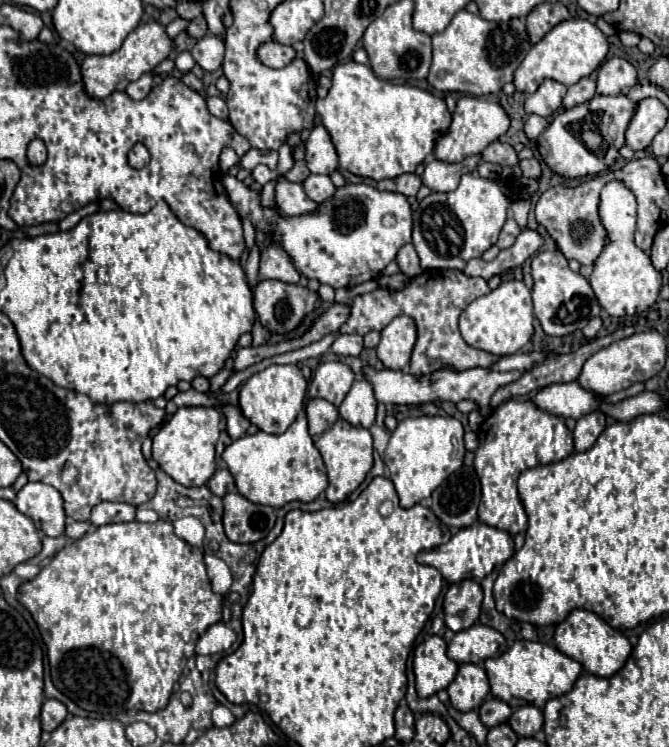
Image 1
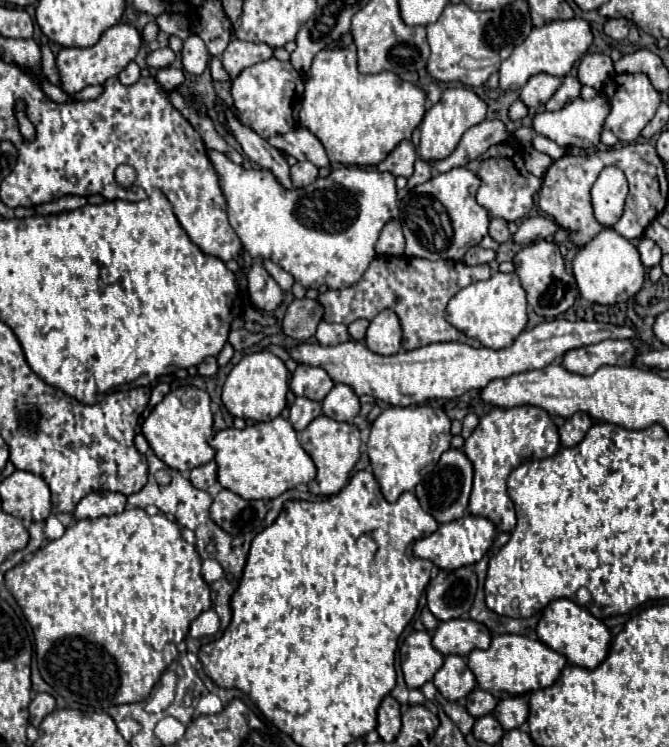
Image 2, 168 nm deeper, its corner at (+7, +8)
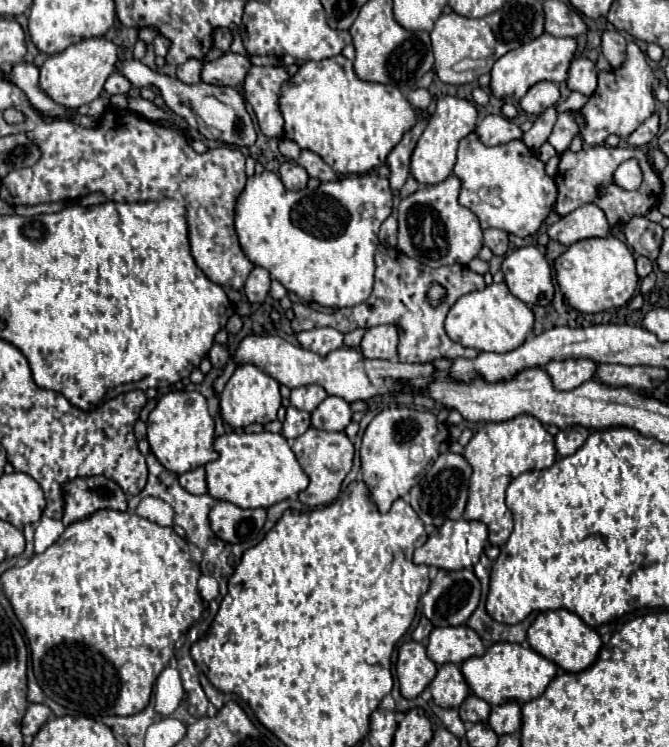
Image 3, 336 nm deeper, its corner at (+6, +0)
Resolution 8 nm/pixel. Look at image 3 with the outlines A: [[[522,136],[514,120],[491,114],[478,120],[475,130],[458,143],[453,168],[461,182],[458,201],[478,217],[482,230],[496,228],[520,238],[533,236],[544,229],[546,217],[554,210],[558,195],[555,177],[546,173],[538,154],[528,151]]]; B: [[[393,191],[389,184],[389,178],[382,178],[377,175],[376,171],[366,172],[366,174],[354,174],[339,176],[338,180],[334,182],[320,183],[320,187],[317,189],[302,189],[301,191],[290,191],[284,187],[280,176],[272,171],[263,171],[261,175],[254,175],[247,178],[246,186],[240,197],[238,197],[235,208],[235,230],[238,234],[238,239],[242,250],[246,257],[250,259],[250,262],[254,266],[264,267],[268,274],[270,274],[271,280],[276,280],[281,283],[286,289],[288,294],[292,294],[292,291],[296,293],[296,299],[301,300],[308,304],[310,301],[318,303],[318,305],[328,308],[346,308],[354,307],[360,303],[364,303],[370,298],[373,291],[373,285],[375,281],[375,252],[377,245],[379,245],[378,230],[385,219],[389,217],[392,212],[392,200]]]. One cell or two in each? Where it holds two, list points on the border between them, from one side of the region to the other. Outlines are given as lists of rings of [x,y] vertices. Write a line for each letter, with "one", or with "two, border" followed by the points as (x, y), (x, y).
A: two, border (475, 129), (479, 138), (488, 145), (501, 144), (516, 138), (520, 139)
B: one

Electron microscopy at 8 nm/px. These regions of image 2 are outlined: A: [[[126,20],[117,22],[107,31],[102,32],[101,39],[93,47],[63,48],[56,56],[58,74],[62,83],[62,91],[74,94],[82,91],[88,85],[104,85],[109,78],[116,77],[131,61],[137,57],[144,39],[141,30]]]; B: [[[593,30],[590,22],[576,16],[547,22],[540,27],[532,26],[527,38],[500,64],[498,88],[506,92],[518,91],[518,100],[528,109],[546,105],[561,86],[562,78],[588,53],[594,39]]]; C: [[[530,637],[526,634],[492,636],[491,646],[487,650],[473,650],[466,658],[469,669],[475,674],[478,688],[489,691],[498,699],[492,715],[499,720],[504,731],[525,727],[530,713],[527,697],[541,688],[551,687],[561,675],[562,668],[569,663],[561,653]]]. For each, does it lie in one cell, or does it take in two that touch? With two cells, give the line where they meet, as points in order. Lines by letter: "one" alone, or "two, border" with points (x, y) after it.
A: one
B: two, border (561, 78), (546, 72), (539, 72), (534, 74), (519, 91)
C: two, border (526, 697), (523, 695), (509, 695), (498, 700)

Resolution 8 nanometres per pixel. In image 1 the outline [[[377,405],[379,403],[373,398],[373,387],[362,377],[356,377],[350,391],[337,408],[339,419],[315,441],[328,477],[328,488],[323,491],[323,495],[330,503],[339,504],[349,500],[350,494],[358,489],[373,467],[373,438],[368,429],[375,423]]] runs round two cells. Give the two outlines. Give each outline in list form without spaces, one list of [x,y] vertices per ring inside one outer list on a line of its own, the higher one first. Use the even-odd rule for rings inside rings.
[[[356,377],[350,391],[337,409],[339,418],[348,421],[350,425],[369,429],[375,423],[377,405],[379,403],[373,398],[373,387],[362,377]]]
[[[337,419],[332,427],[322,433],[322,436],[315,441],[316,448],[320,451],[324,460],[326,474],[328,477],[328,488],[323,491],[323,495],[328,502],[339,504],[349,500],[350,494],[358,489],[358,486],[365,480],[364,478],[373,467],[372,435],[368,429],[354,427],[344,419]]]

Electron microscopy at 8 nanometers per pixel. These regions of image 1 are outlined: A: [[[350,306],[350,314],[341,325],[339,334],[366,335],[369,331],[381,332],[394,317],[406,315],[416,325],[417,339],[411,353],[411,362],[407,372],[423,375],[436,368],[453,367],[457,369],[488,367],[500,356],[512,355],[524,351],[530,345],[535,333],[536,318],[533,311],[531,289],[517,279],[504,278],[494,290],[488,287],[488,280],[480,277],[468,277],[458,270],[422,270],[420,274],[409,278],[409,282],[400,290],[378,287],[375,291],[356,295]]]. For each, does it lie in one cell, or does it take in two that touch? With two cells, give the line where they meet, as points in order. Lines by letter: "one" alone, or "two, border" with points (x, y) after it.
A: two, border (490, 292), (475, 298), (461, 312), (458, 328), (461, 336), (469, 344), (498, 358)

